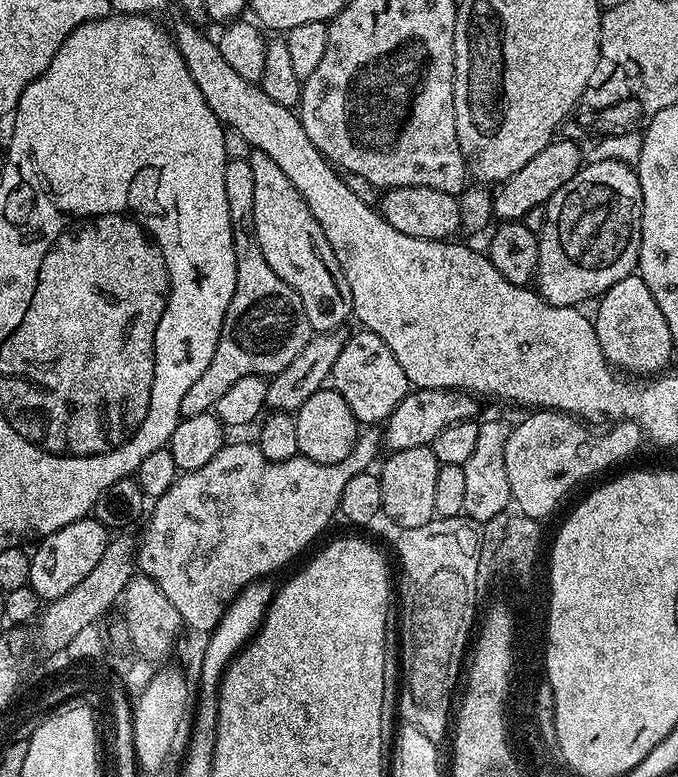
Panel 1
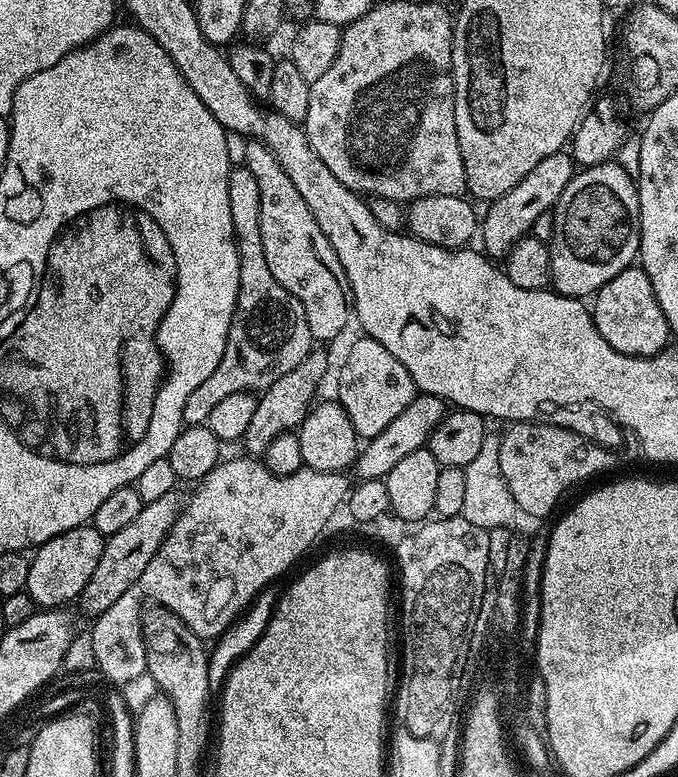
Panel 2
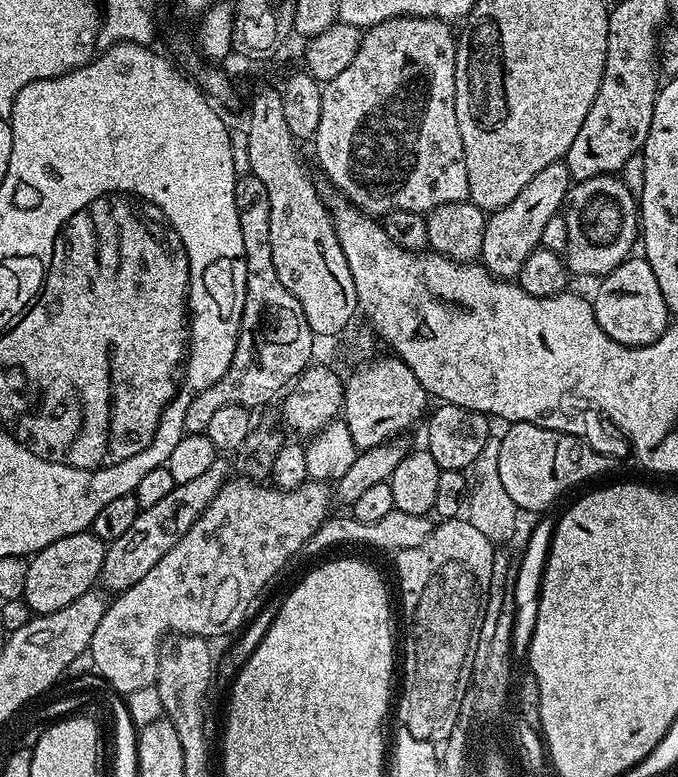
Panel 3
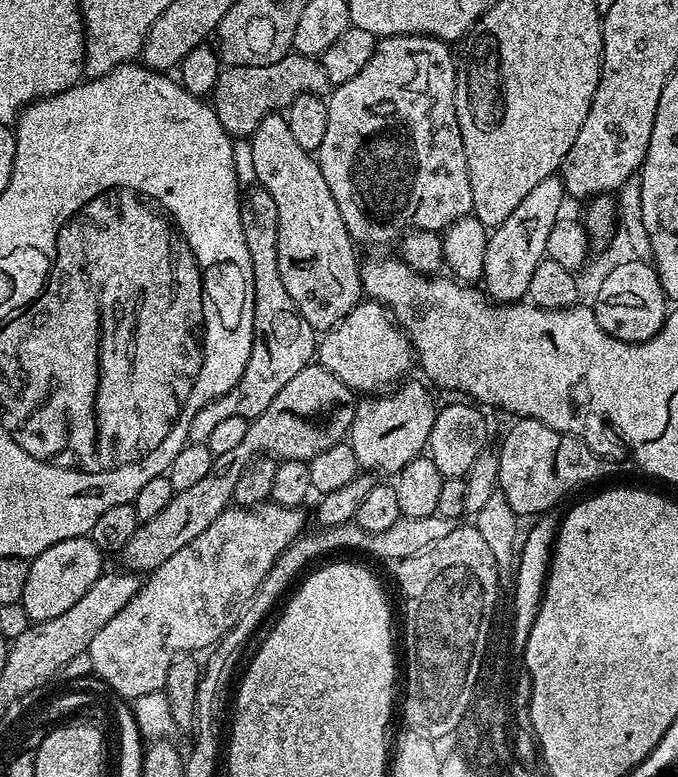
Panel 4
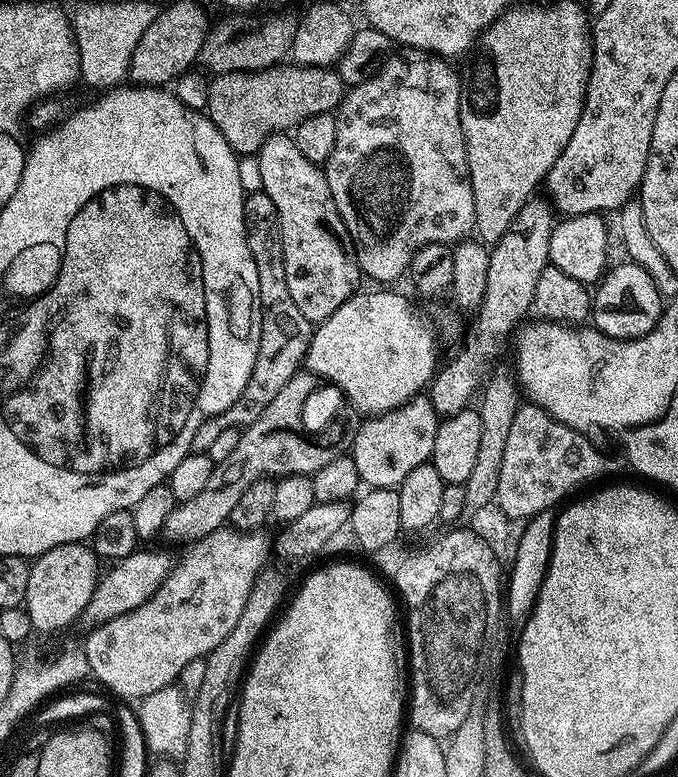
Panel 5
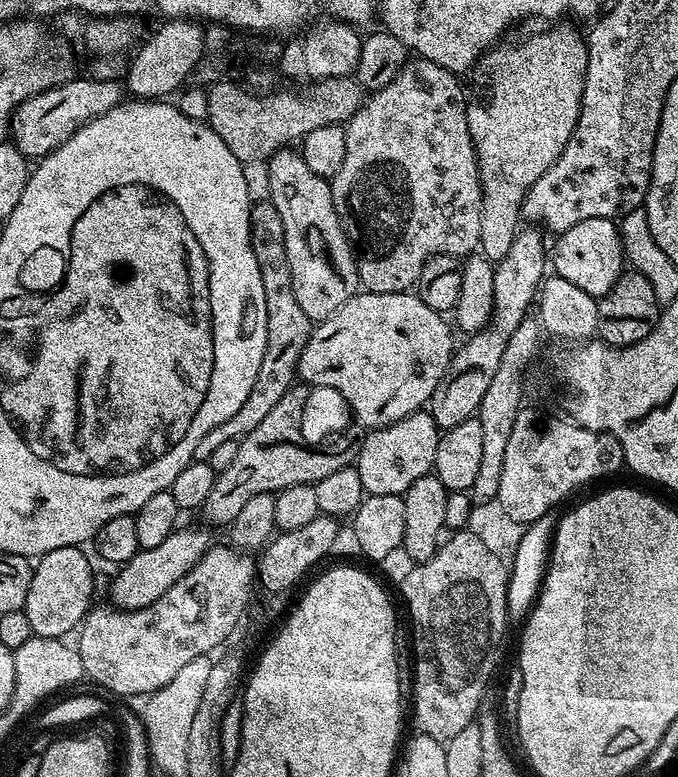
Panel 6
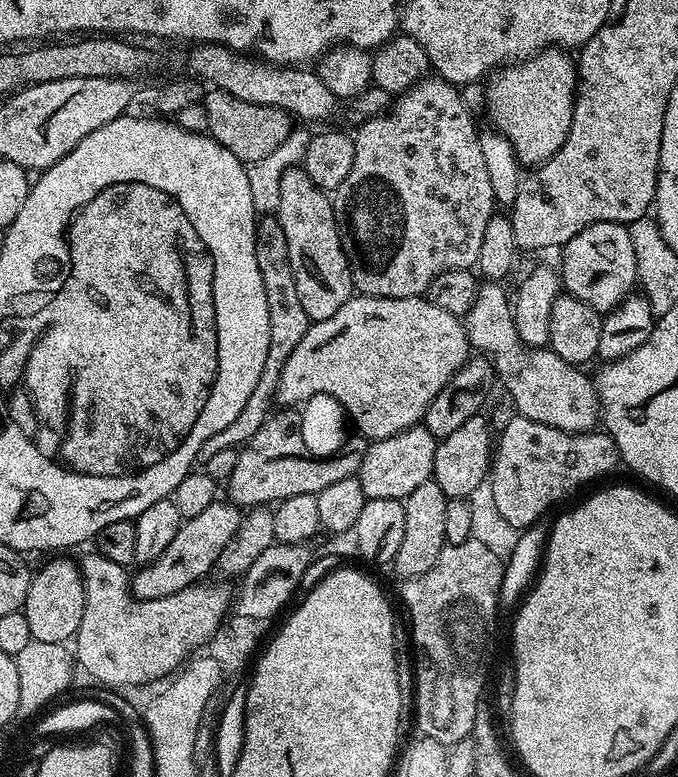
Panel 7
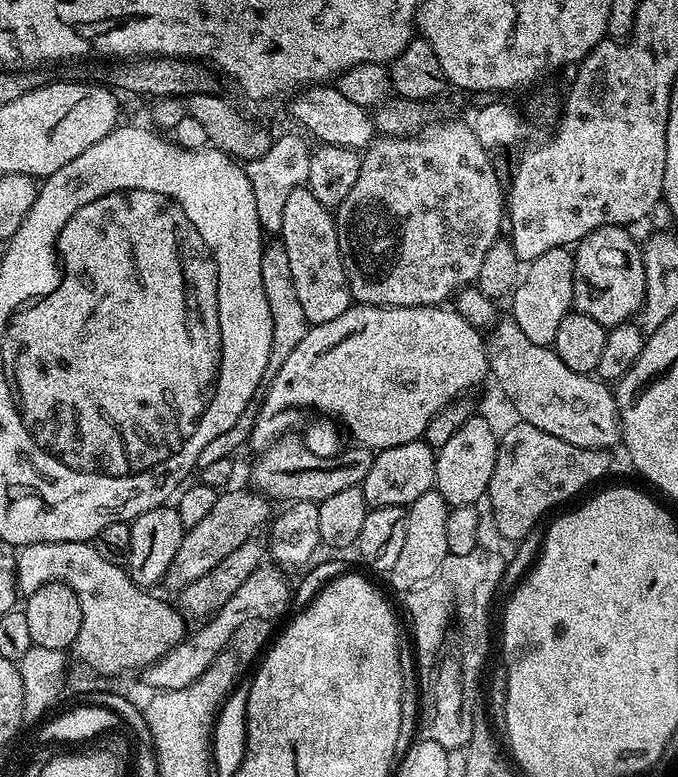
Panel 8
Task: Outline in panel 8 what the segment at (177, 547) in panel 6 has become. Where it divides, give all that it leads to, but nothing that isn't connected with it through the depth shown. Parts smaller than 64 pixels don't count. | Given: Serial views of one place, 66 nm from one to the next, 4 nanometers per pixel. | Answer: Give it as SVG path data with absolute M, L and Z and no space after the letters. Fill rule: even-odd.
M224 490L217 495L210 514L198 522L198 526L187 529L182 538L182 546L178 546L178 554L174 554L174 562L170 562L170 570L166 570L162 584L168 587L172 594L180 589L198 582L202 574L210 574L222 558L227 558L233 550L238 550L242 542L253 539L260 527L269 523L274 508L268 497L260 495L255 490L248 492L232 492ZM272 507L272 508L271 508ZM269 515L269 516L268 516Z

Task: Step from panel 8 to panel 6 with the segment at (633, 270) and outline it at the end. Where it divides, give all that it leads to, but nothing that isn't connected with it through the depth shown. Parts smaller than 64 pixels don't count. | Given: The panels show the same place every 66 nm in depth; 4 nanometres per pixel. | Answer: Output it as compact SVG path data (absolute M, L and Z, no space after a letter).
M586 218L578 226L559 233L555 237L556 253L551 253L550 264L555 275L574 282L586 294L594 297L605 296L616 285L626 268L624 247L620 241L620 229L615 219Z

